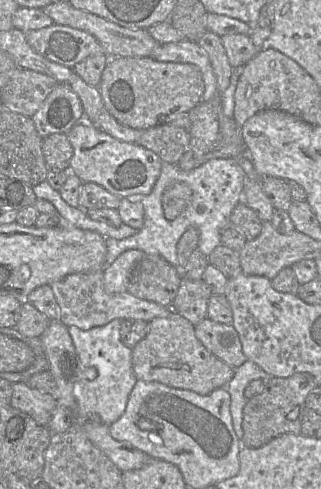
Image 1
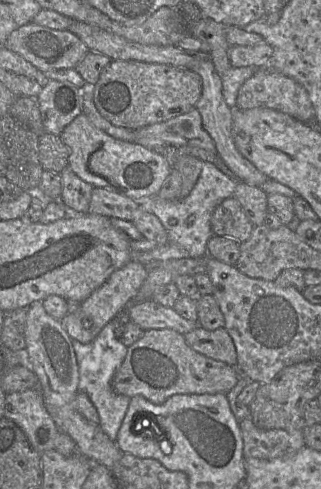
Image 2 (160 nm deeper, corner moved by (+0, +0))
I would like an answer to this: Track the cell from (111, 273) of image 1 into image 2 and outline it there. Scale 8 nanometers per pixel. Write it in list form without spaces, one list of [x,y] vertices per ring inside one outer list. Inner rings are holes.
[[[135,259],[130,260],[123,267],[115,270],[87,299],[71,308],[62,318],[62,326],[69,337],[84,344],[91,342],[104,325],[111,322],[119,310],[128,307],[137,298],[138,291],[145,281],[147,274],[146,266]]]

